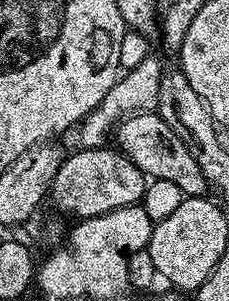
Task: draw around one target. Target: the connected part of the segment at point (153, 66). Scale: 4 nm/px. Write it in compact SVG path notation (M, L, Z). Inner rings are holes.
M148 56L141 64L137 64L136 68L120 75L113 88L105 94L105 99L98 105L97 109L87 114L79 125L71 126L66 134L62 135L62 145L68 151L92 150L93 147L104 146L110 134L120 122L123 122L133 114L152 113L157 110L161 77L165 72L154 58L153 56Z

